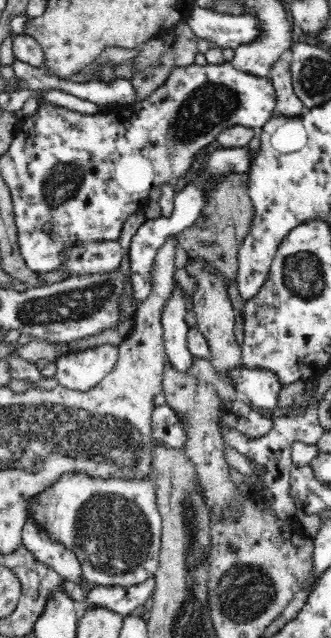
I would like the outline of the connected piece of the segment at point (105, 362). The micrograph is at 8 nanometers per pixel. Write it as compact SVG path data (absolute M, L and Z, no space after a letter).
M102 344L84 351L68 351L58 361L58 380L72 389L88 389L96 385L115 367L119 346Z

